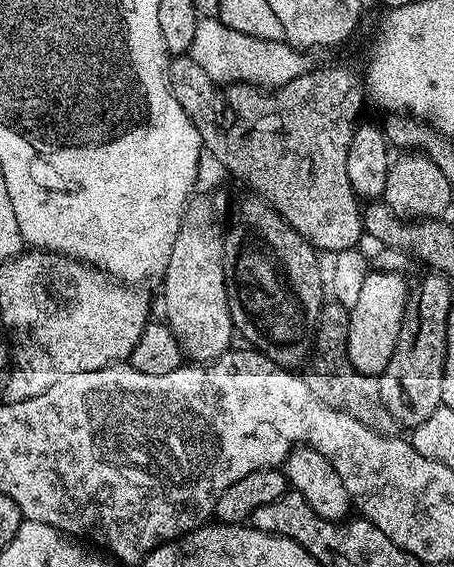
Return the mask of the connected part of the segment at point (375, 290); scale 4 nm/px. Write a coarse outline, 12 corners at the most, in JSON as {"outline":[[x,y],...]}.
{"outline":[[369,271],[349,309],[347,355],[380,378],[411,292],[397,271]]}

